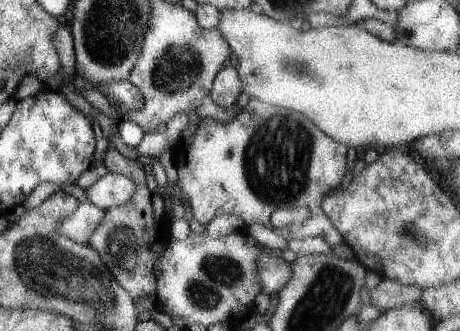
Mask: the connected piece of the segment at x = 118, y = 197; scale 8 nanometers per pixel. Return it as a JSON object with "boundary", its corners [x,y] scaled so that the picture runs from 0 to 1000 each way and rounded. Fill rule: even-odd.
{"boundary":[[[235,520],[200,565],[185,574],[189,610],[230,637],[239,625],[261,622],[289,595],[300,553],[276,526]]]}

